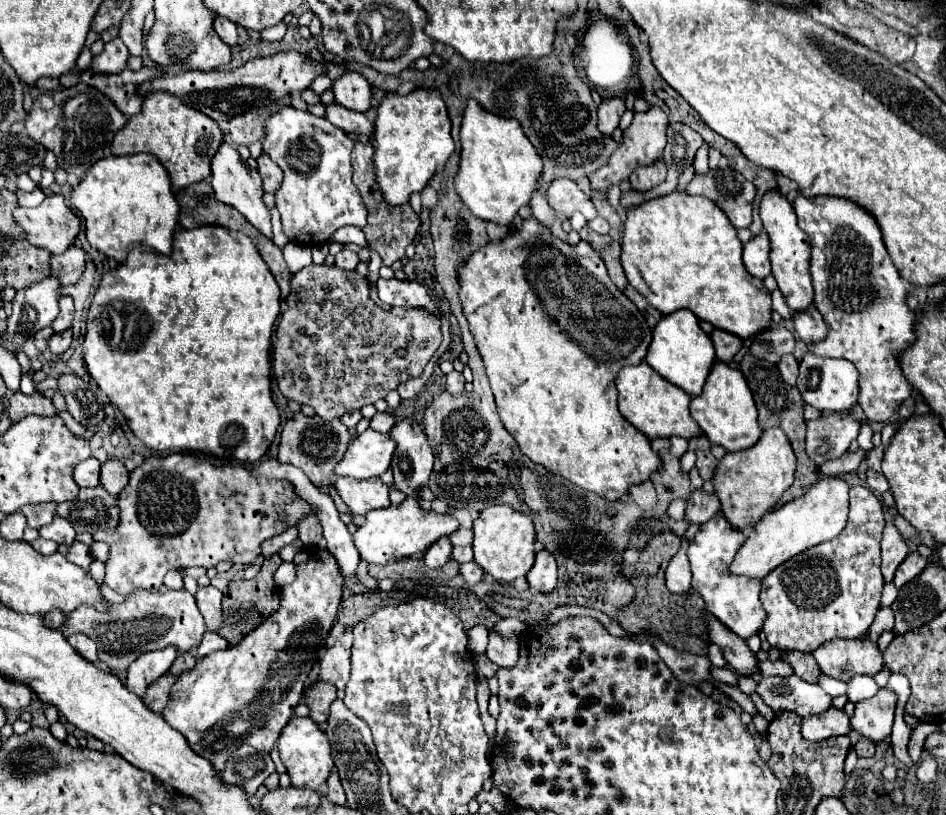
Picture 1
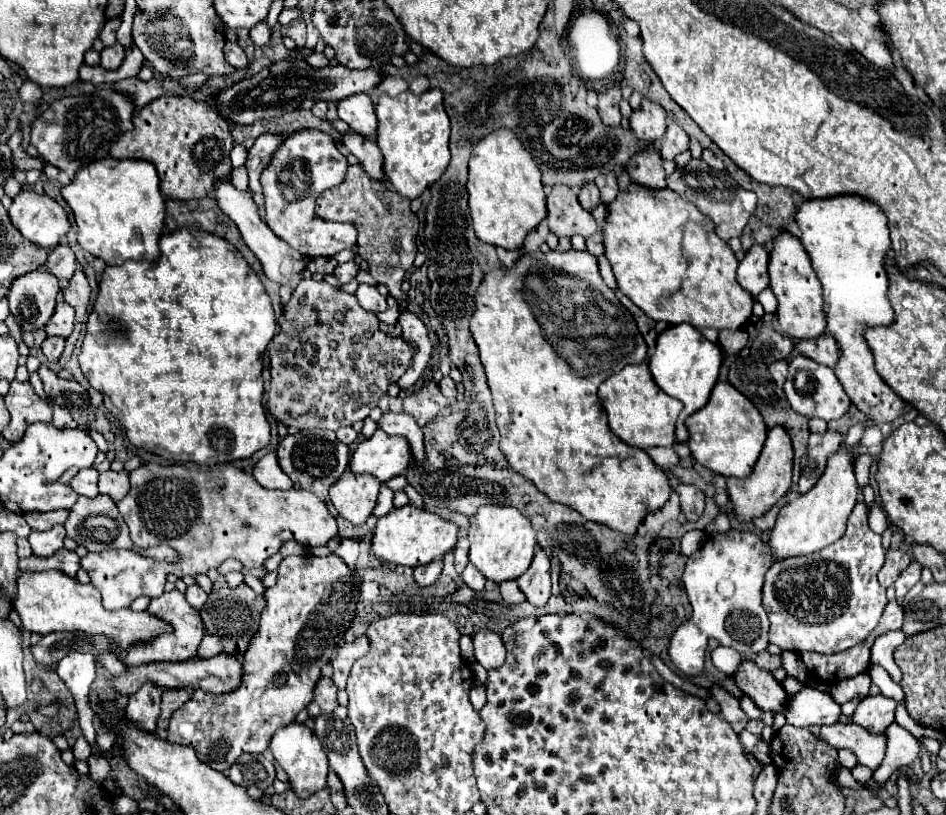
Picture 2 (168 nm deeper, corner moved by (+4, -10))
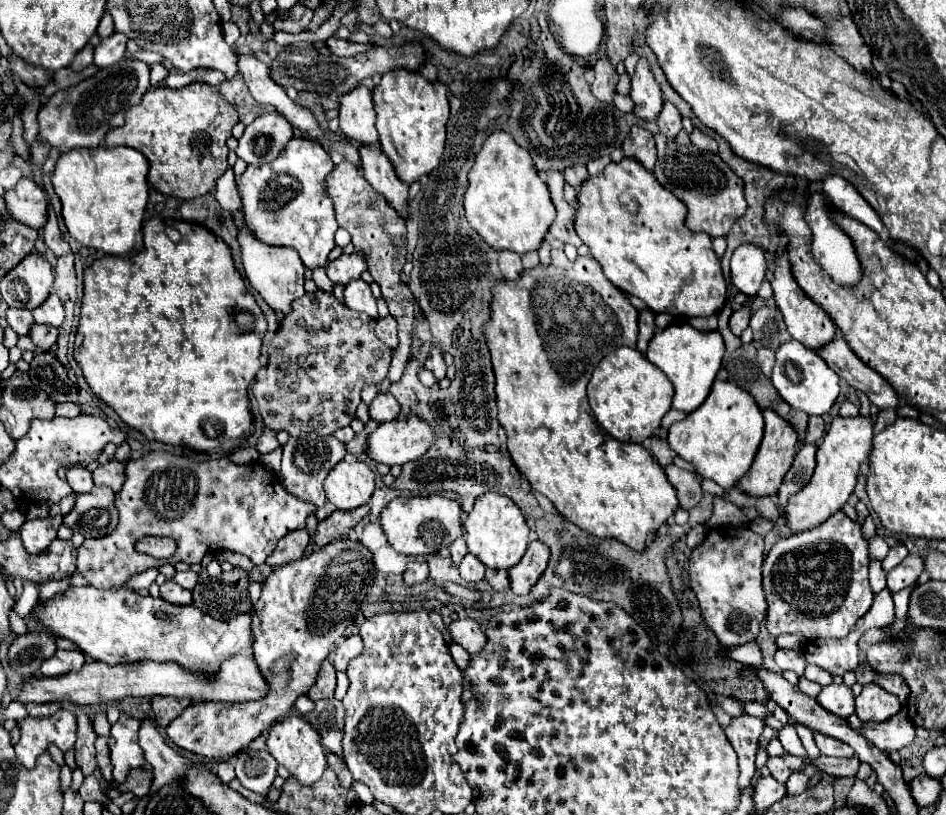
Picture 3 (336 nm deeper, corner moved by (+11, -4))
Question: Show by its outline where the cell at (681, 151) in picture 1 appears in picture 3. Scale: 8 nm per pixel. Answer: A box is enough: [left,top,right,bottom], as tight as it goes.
[657,102,683,142]

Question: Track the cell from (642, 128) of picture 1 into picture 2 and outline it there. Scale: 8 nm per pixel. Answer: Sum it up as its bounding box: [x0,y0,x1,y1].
[630,98,666,142]

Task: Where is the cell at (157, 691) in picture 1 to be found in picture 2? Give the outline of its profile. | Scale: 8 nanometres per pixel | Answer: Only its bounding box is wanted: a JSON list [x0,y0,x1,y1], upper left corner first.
[158,690,190,732]

